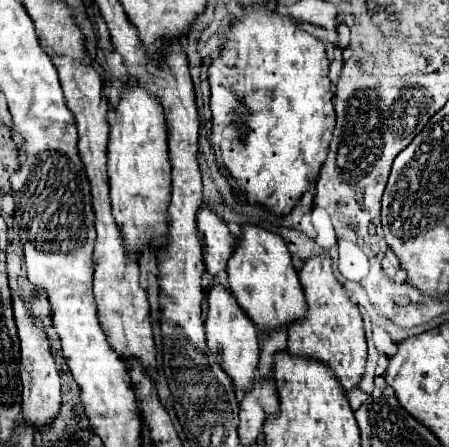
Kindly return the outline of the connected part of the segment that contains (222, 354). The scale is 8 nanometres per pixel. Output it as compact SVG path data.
M214 285L206 291L206 341L210 343L210 349L220 357L218 361L222 363L222 369L230 373L230 379L236 387L236 391L246 391L246 383L254 379L254 371L258 365L258 355L260 355L260 341L256 335L256 325L252 319L246 315L246 311L238 305L236 297L232 291L224 285Z

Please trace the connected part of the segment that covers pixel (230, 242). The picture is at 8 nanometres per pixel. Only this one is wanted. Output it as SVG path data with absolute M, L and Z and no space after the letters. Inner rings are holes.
M202 205L196 213L198 221L198 233L204 247L204 263L206 271L210 275L216 275L218 271L226 269L226 259L230 257L230 251L234 251L236 237L230 233L226 221L222 221L216 213L216 209Z

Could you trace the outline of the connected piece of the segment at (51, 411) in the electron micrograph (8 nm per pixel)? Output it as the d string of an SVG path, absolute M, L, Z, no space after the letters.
M12 293L12 301L14 301L14 319L18 327L18 337L20 337L20 349L22 349L22 357L20 357L20 379L24 387L22 389L22 417L26 419L26 423L34 423L36 429L44 429L60 411L60 401L62 401L60 373L52 357L50 341L48 341L44 327L28 311L22 297Z

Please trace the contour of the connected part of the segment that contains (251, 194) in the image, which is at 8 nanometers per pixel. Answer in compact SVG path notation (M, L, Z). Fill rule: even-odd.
M256 1L250 7L244 7L244 15L240 19L234 19L228 25L222 49L218 51L216 57L212 57L212 65L208 67L208 81L210 81L210 111L212 111L212 133L210 133L210 143L216 151L216 155L220 157L220 161L224 163L222 173L230 179L234 191L238 195L244 195L250 203L262 203L266 209L286 215L294 209L294 205L300 201L300 197L304 195L304 191L308 191L308 185L318 177L318 171L322 167L322 163L326 161L326 153L328 153L328 145L332 139L332 129L336 125L334 121L334 107L332 107L332 83L328 79L328 57L326 57L326 49L324 43L310 35L308 31L300 29L300 23L296 19L292 19L290 15L280 15L276 9L270 7L270 3L264 1Z

